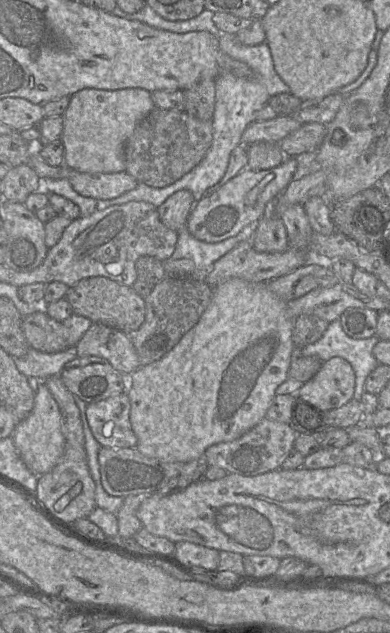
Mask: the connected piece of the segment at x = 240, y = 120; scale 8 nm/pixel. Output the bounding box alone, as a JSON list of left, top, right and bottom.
[37,33,291,217]

